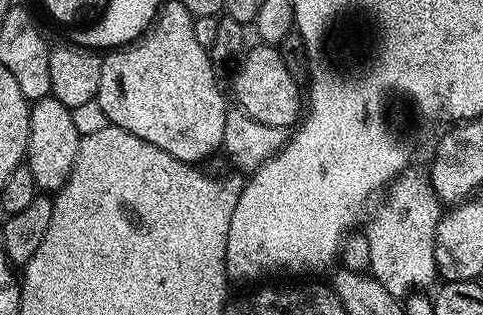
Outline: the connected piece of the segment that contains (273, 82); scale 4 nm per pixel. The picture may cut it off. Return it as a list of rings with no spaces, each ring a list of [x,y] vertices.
[[[254,44],[254,47],[249,50],[250,47],[245,51],[241,59],[243,60],[242,67],[239,68],[238,75],[234,78],[236,106],[260,124],[283,128],[293,127],[303,113],[304,94],[303,91],[302,94],[298,91],[298,82],[294,79],[293,72],[286,67],[281,49],[265,44]]]

